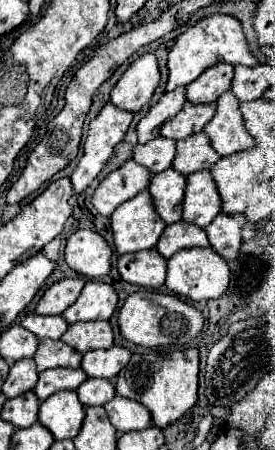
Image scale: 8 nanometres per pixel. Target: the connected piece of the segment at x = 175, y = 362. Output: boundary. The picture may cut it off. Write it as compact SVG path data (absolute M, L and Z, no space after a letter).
M190 347L184 351L174 351L170 357L162 357L154 351L134 353L126 367L116 377L116 393L128 399L136 399L146 405L152 413L152 423L156 427L166 427L180 419L198 397L198 349Z

